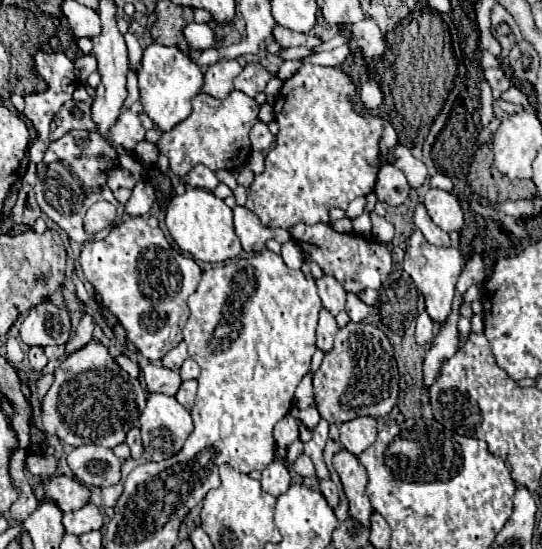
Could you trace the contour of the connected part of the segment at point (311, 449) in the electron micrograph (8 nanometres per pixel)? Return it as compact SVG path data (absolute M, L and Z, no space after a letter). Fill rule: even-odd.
M314 432L313 437L304 444L303 452L309 455L316 470L316 474L320 479L329 479L330 473L323 459L323 450L325 441L318 432Z

